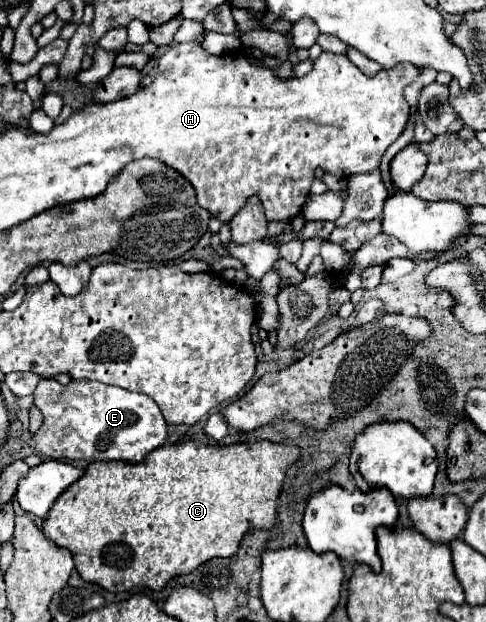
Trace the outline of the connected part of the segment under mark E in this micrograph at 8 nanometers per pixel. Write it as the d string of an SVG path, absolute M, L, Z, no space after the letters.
M43 379L35 389L35 405L43 413L43 425L33 433L29 449L47 459L63 461L127 461L141 463L153 449L161 447L167 439L167 423L157 407L157 403L141 393L133 393L121 387L103 385L99 381L79 381L73 379L69 385L59 385L55 379Z

